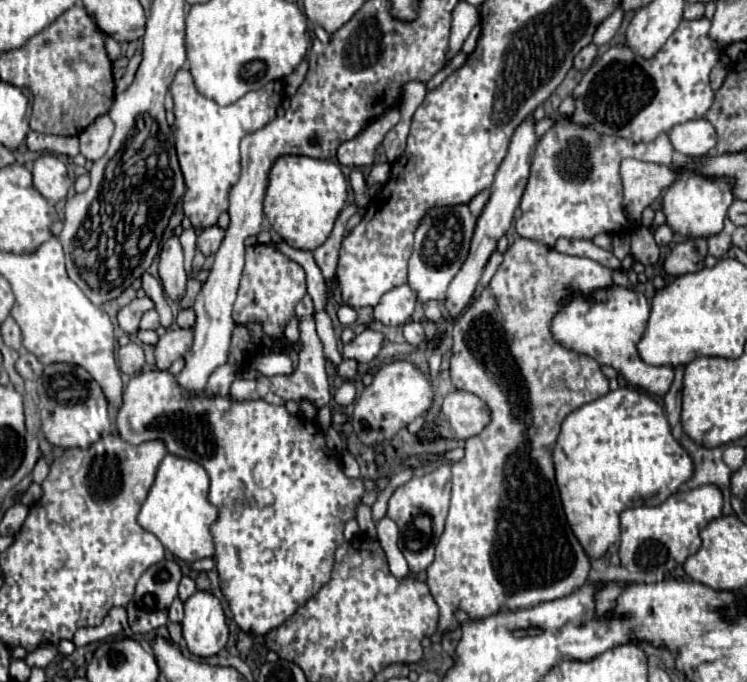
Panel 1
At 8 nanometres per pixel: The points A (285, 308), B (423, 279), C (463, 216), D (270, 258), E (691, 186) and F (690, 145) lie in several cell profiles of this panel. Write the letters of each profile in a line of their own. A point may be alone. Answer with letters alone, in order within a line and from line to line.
A D
B C
E
F

